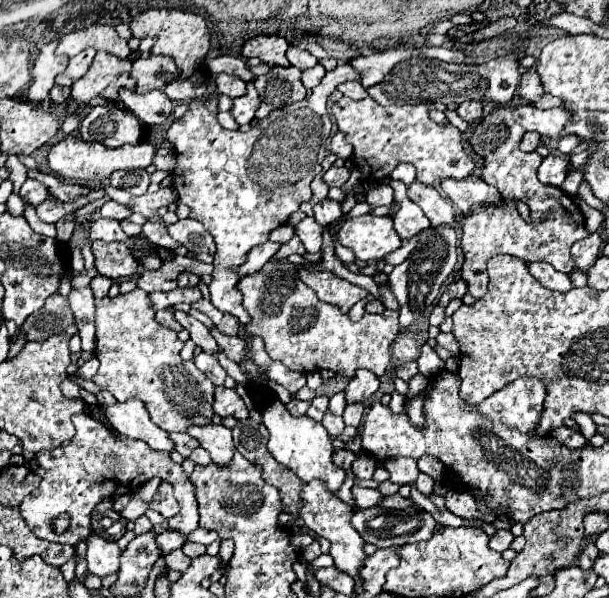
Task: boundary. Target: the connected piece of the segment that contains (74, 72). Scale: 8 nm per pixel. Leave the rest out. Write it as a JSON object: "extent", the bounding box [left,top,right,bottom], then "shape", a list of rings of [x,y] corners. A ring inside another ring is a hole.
{"extent":[55,49,97,85],"shape":[[[85,49],[79,55],[75,55],[73,59],[69,59],[69,65],[67,65],[65,73],[57,75],[55,83],[57,85],[73,85],[79,77],[83,77],[87,73],[87,69],[89,69],[95,53],[97,53],[95,49]]]}

